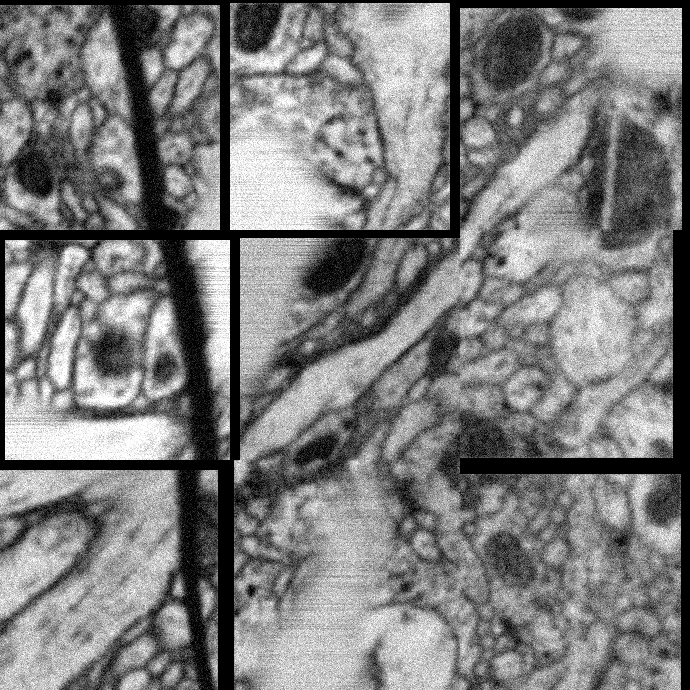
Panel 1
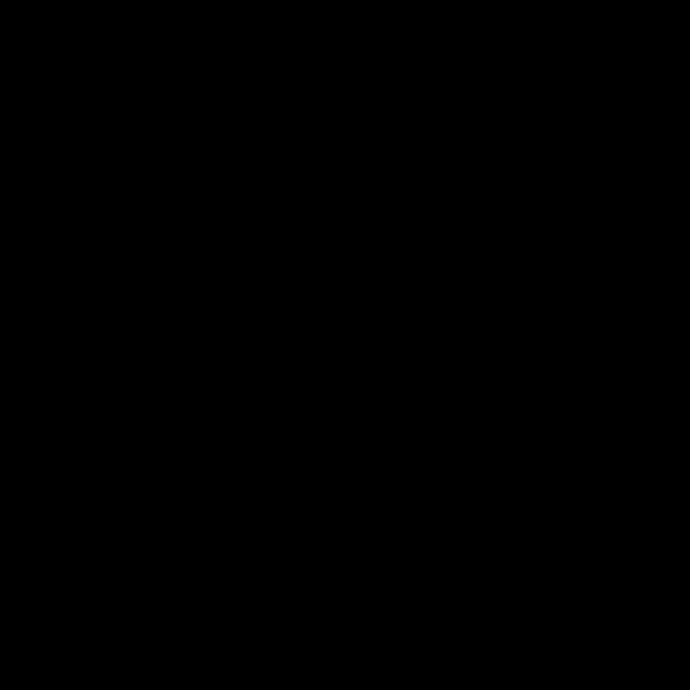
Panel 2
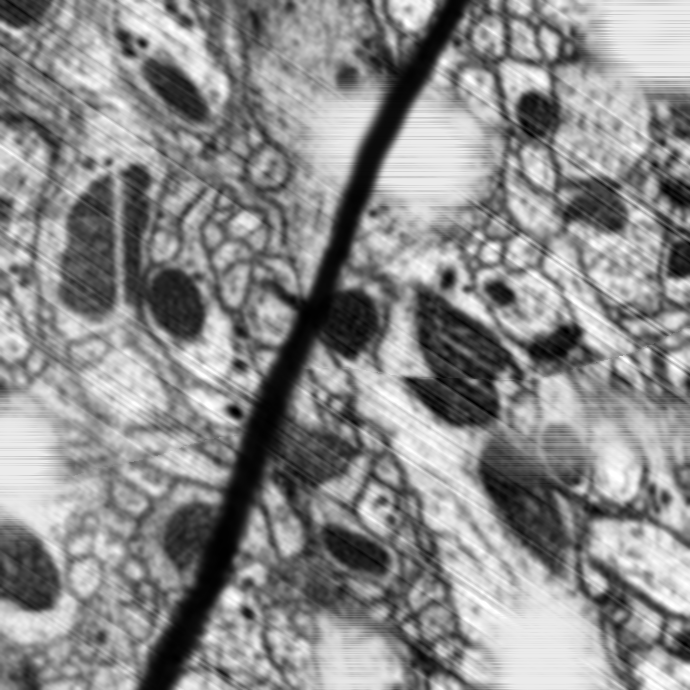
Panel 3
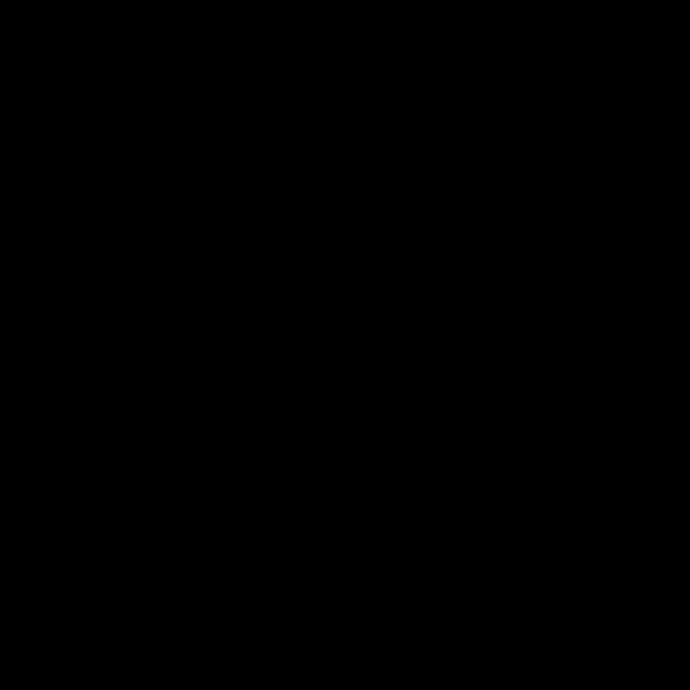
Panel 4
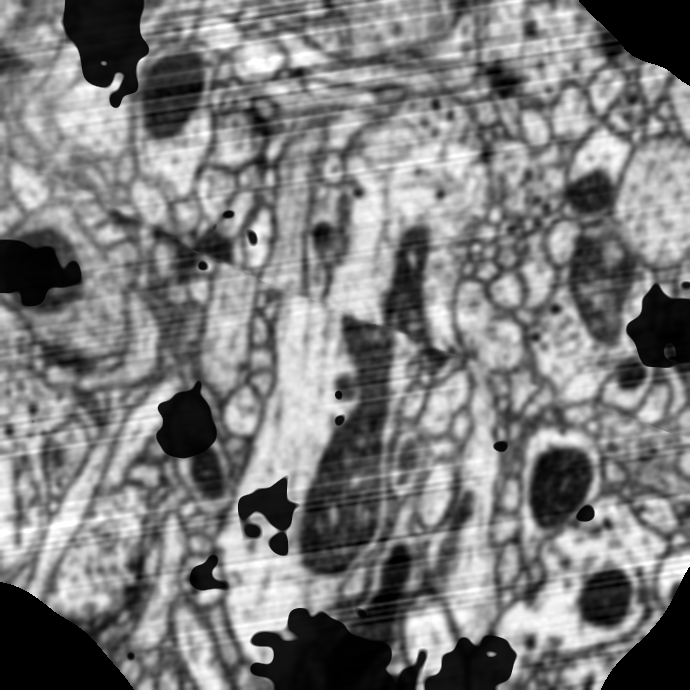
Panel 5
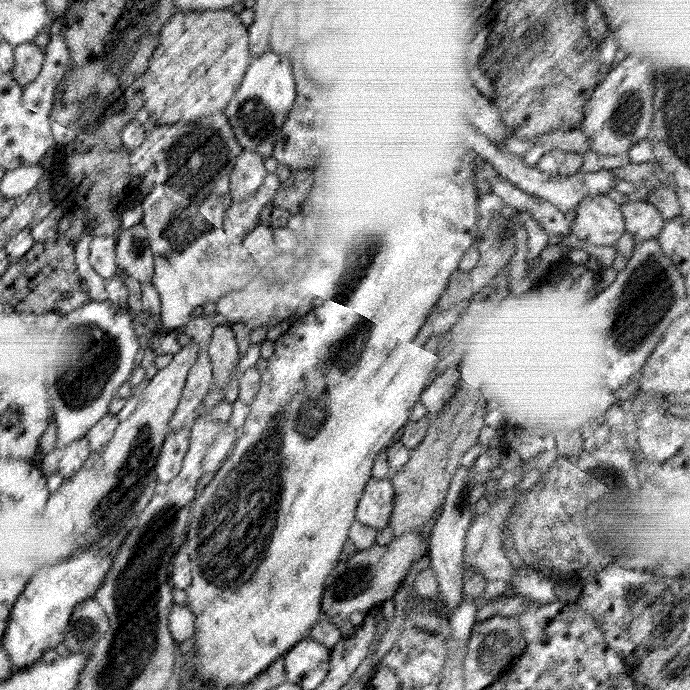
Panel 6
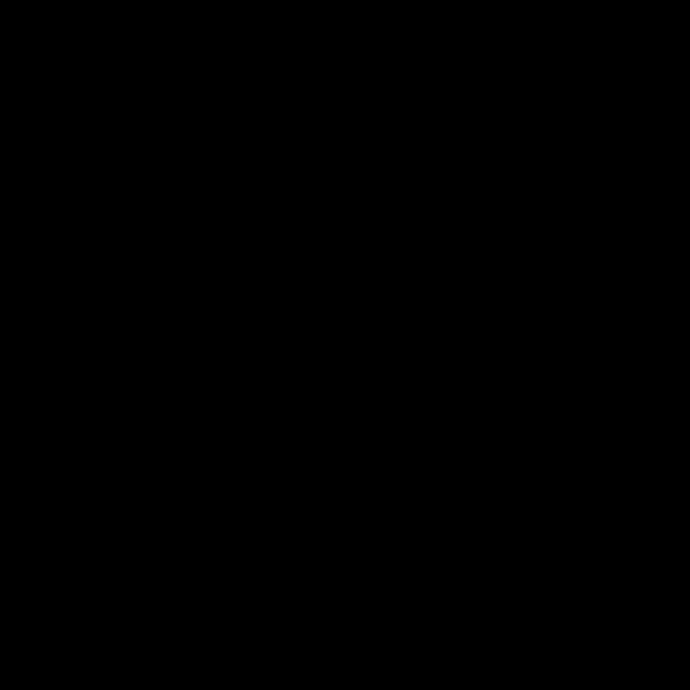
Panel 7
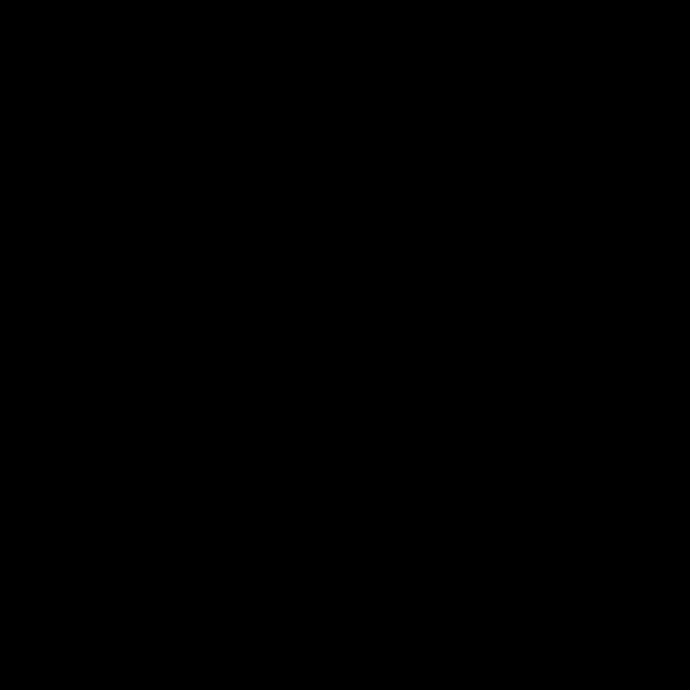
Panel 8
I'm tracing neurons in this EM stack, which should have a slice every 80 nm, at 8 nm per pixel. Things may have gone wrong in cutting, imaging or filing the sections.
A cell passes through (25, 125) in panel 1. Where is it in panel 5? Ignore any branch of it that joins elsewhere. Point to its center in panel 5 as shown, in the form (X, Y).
(652, 409)

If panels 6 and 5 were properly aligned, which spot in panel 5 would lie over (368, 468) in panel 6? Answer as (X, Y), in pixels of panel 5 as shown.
(273, 388)

